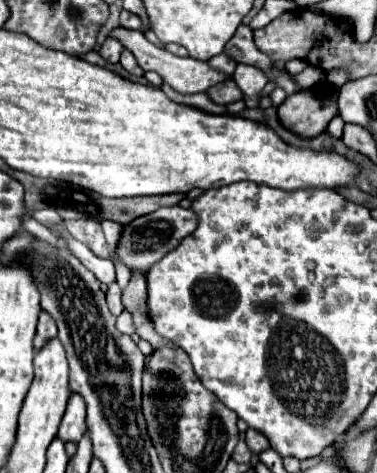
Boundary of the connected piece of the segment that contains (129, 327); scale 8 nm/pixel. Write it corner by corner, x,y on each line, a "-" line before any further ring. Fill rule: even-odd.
123,310
123,314
117,318
117,330
119,332
123,332
123,334
133,334
135,332
135,326
133,326
133,318
131,318
131,314
127,312
127,310

